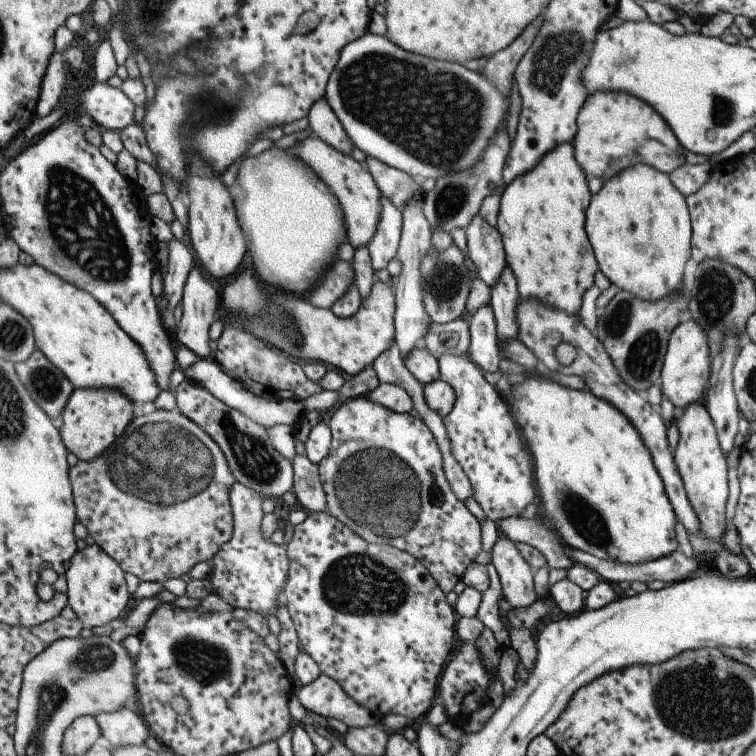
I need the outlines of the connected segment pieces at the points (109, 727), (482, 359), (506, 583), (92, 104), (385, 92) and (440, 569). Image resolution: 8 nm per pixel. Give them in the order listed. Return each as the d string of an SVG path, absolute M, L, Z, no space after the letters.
M129 705L117 712L99 712L96 715L100 735L113 746L141 746L148 736L147 728L136 708Z
M491 304L476 308L468 315L469 346L468 356L486 372L499 371L499 350L495 334L495 316Z
M497 536L490 551L504 602L511 610L525 610L537 598L533 590L535 571L519 556L514 542L507 538Z
M94 83L78 95L79 107L97 124L107 130L120 131L133 123L135 106L118 88Z
M369 32L341 48L329 75L324 98L350 142L365 156L377 158L417 182L426 178L436 180L449 172L473 168L481 160L487 142L499 130L509 106L509 98L503 98L497 88L481 78L479 71L471 72L459 63L407 52L389 42L385 35Z
M357 395L351 399L343 400L338 405L332 407L332 409L333 412L328 421L331 435L329 452L317 464L318 475L326 500L326 510L331 516L337 518L341 524L345 524L351 532L357 534L357 536L361 536L365 542L377 542L377 544L387 542L393 548L411 554L413 558L416 558L425 567L425 570L431 575L435 584L443 591L443 594L451 592L453 586L459 582L465 568L473 562L477 553L481 551L481 534L479 533L479 521L469 513L469 510L465 508L460 500L455 498L455 494L449 488L442 469L441 454L431 432L429 432L429 428L419 418L413 417L409 413L399 414L393 412L393 410L389 410L389 408L383 408L383 406L367 400L366 396L363 395Z

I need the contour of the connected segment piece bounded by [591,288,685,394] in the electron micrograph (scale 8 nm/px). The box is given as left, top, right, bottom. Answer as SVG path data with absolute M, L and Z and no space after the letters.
M684 288L669 296L661 296L657 302L649 302L620 289L597 315L595 330L591 334L605 349L619 378L636 393L642 394L650 386L660 384L660 370L668 338L679 322L679 310L685 308L681 292L685 292Z

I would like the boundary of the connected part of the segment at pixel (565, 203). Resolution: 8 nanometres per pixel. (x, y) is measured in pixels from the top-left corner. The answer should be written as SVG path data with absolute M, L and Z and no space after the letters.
M565 142L549 150L547 156L543 156L533 170L515 176L503 188L499 196L496 229L503 246L505 262L517 282L518 298L535 298L545 306L573 316L581 306L583 292L593 285L593 276L598 268L595 266L596 260L584 229L585 208L591 195L583 170L573 162L569 144L571 143Z

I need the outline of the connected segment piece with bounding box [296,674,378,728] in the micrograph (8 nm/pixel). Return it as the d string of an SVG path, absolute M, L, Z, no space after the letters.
M324 674L302 687L296 697L305 711L315 712L327 719L335 718L348 728L363 728L378 723L378 719L374 719L369 710L355 704L335 680Z

